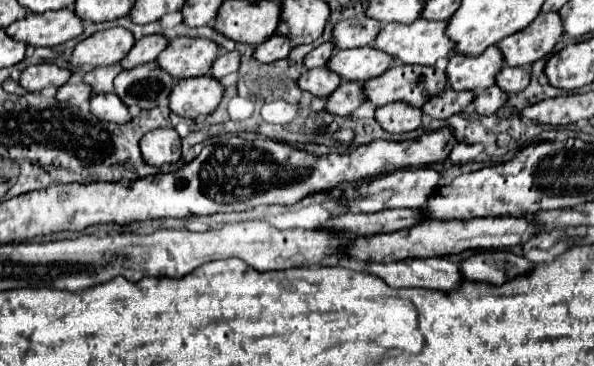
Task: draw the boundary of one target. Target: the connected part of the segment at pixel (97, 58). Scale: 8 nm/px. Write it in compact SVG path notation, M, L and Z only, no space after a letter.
M112 27L112 29L94 33L88 39L80 41L74 47L68 63L72 67L114 65L122 57L128 55L132 45L134 45L134 35L132 33L128 33L126 29L120 29L120 27Z

